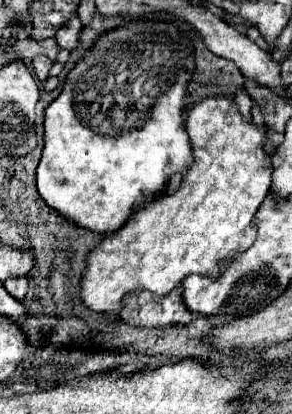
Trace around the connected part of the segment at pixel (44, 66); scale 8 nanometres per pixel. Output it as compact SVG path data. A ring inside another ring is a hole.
M38 55L38 57L32 61L32 65L34 65L34 73L36 73L38 81L44 83L44 81L48 79L48 73L50 73L50 67L52 67L52 61L48 61L48 57Z

